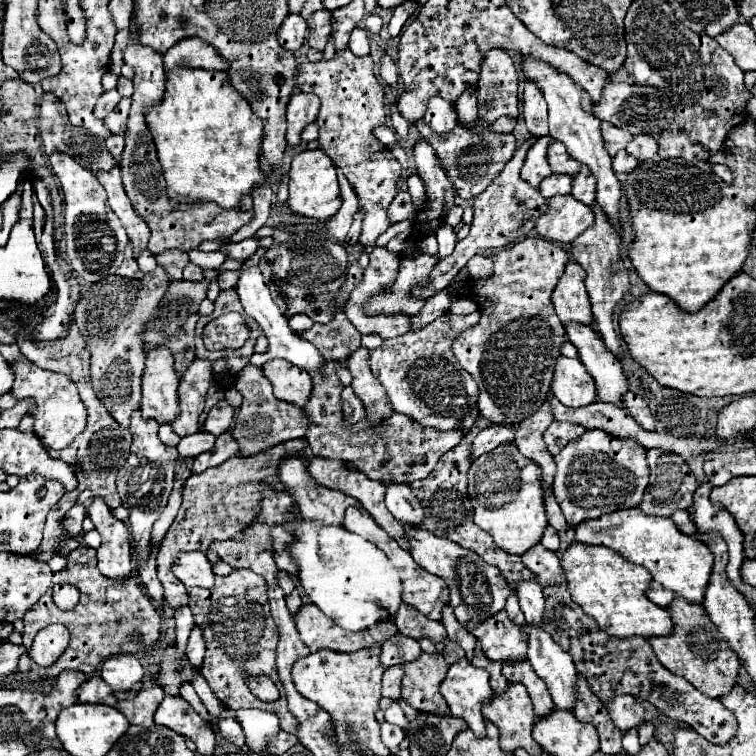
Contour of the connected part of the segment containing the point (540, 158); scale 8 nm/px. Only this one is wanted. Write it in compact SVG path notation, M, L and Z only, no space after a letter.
M540 137L532 143L532 147L528 149L526 153L526 159L524 159L524 165L522 165L522 171L520 171L520 177L530 183L534 189L538 189L540 181L548 175L552 175L552 169L546 161L546 149L550 145L552 137Z

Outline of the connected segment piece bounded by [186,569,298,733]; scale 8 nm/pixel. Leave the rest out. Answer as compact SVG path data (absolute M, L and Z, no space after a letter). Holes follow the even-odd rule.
M234 569L228 577L216 577L212 589L188 587L186 591L190 595L188 607L192 609L194 621L202 629L206 641L206 655L200 673L208 681L216 697L228 709L254 707L262 711L274 711L280 717L282 731L296 733L298 721L294 721L294 715L288 711L285 690L278 681L278 673L276 673L274 645L278 643L278 629L270 617L266 581L250 569ZM242 669L246 669L248 673L266 673L268 677L272 677L280 691L280 699L274 703L258 701L250 693L250 689L246 689L244 683L246 679L242 677Z

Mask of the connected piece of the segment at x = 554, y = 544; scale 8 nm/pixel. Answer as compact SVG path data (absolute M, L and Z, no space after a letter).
M546 527L546 535L542 537L542 541L540 541L548 551L558 551L558 545L560 545L560 541L558 541L558 533L556 533L556 529L554 527Z

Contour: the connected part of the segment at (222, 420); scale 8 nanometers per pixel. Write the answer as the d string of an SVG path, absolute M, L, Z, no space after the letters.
M220 401L218 405L214 405L214 409L210 409L204 421L204 431L212 433L214 437L220 437L222 433L230 431L232 419L234 419L234 409L226 401Z

